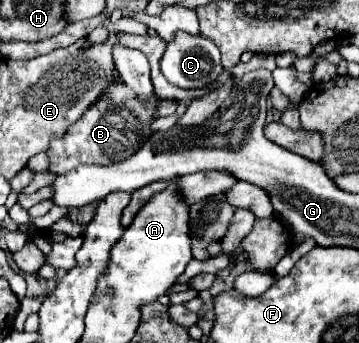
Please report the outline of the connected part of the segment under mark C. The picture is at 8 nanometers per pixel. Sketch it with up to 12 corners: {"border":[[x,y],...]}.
{"border":[[176,31],[160,67],[182,89],[222,73],[218,47]]}

